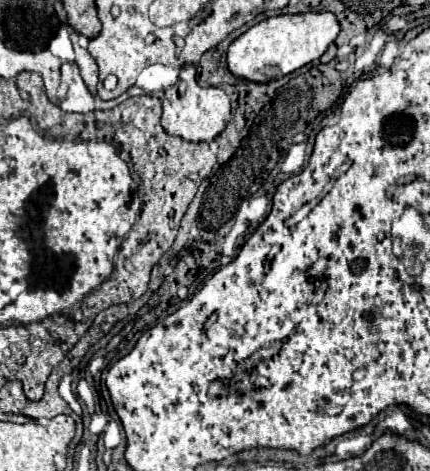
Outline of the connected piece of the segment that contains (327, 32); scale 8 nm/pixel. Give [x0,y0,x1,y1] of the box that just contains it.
[227,13,341,83]

